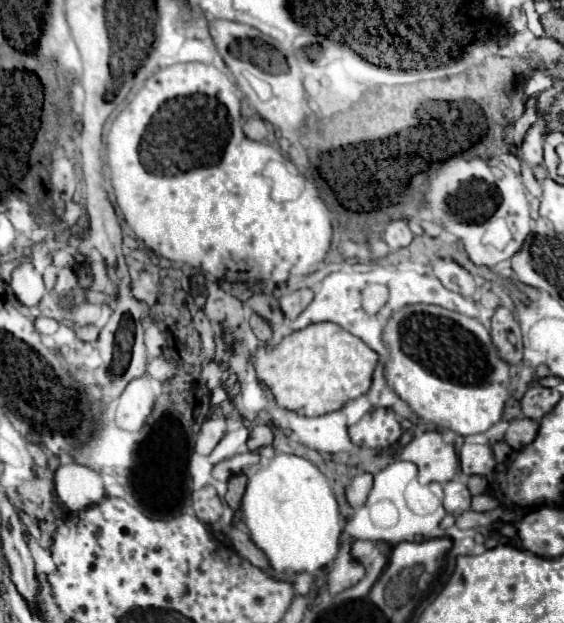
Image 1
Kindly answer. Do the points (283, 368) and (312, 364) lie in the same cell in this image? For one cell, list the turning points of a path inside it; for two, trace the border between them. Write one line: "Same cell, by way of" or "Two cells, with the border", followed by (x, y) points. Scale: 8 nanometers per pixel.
Same cell, by way of (296, 358)

